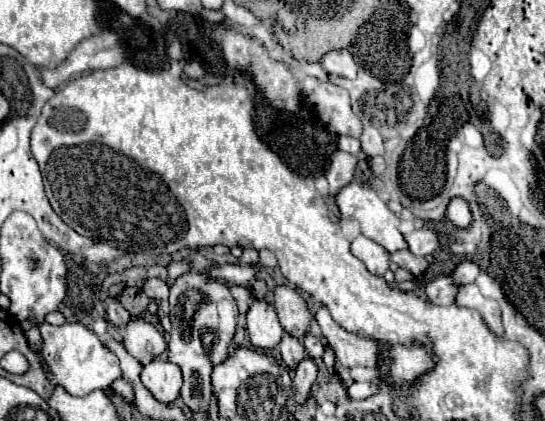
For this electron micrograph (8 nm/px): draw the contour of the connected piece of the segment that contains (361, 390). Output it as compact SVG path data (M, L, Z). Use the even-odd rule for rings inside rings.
M351 383L349 385L349 397L351 399L365 399L365 397L371 397L373 393L377 393L375 383Z

